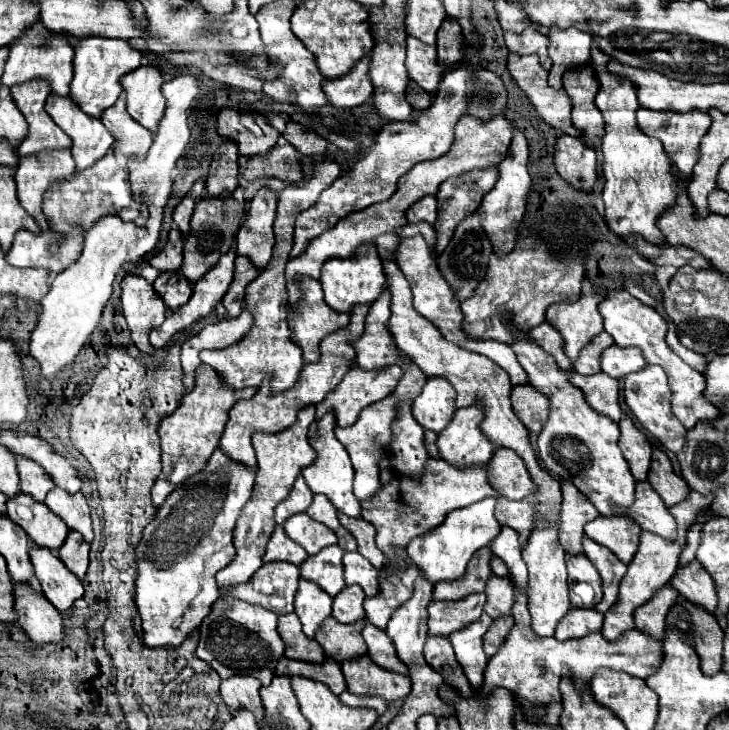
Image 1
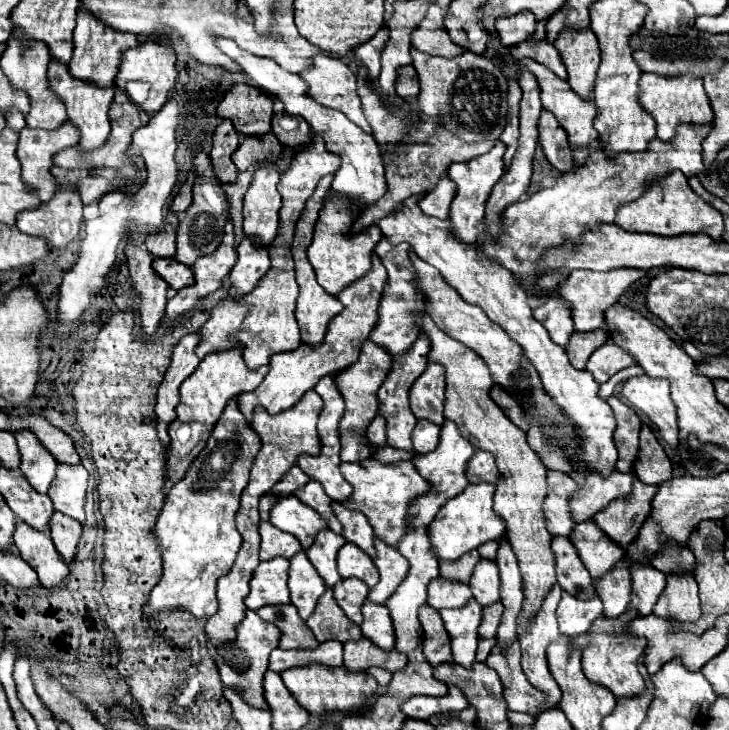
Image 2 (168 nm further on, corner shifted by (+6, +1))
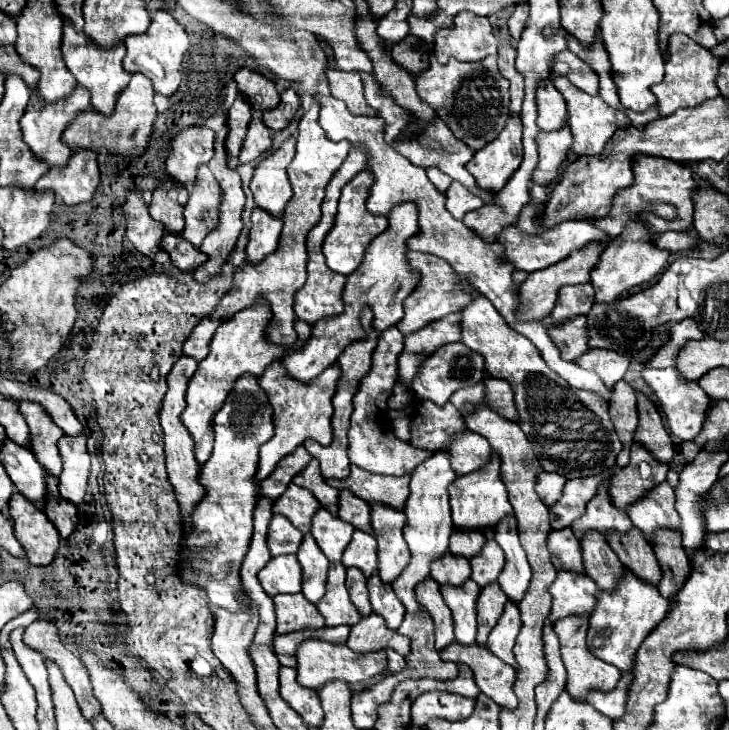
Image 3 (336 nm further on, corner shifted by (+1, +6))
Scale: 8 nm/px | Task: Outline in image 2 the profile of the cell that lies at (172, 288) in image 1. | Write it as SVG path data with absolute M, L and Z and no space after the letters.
M155 258L153 270L171 286L171 288L185 288L191 286L193 274L189 266L183 266L181 262L175 262L175 258Z

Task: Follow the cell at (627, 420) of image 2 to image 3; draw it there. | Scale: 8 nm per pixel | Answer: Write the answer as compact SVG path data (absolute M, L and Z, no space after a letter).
M618 381L612 389L612 405L610 405L612 421L616 427L616 433L624 445L624 449L618 453L616 465L626 467L630 459L630 445L634 431L638 427L638 409L636 409L636 391L626 383Z

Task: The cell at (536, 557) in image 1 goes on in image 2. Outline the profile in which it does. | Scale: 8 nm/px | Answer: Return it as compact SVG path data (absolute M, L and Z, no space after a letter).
M555 584L555 588L547 594L539 614L535 616L531 624L531 632L521 634L523 674L527 676L531 686L547 694L547 702L551 702L551 706L555 706L561 700L561 690L547 668L545 648L549 646L551 640L559 638L559 628L557 628L557 618L555 618L559 600L561 600L561 586Z

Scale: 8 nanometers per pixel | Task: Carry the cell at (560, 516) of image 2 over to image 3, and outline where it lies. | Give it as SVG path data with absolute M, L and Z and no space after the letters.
M542 471L542 473L540 473L540 483L536 485L540 499L542 499L548 507L556 505L556 501L558 501L560 495L562 495L564 483L566 483L566 477L564 477L564 475Z

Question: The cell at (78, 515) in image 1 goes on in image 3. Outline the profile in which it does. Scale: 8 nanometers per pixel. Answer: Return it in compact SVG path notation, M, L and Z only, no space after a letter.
M86 435L84 437L62 437L58 441L58 449L62 455L64 471L58 477L60 495L74 505L80 505L88 491L88 475L90 475L90 455L86 451Z

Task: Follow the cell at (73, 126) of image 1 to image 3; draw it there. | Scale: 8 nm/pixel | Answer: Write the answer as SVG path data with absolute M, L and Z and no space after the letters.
M64 25L62 57L64 57L68 71L76 77L76 83L90 93L92 109L110 117L114 113L114 105L116 105L120 91L130 81L130 75L124 73L124 69L122 69L124 45L116 45L116 49L112 49L112 53L100 53L100 49L92 49L92 45L88 45L88 41L84 41L84 33L76 33L72 29L72 25Z

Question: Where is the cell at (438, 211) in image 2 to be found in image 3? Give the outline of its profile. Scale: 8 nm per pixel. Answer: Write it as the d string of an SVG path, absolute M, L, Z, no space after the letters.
M452 181L452 185L446 189L446 209L452 213L452 217L462 219L468 211L478 209L480 205L484 205L484 201L480 201L478 195L470 193L462 183Z

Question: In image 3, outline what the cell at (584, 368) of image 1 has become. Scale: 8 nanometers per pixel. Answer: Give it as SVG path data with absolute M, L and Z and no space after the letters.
M576 317L576 321L568 321L568 325L560 325L560 329L556 329L554 325L548 325L548 329L552 329L552 339L560 347L562 357L566 361L576 361L580 355L590 351L586 317Z

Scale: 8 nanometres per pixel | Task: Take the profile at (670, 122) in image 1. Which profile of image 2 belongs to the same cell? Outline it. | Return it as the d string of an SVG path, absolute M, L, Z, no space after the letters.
M645 72L641 76L641 106L655 118L657 122L657 136L661 140L671 140L675 136L675 130L683 122L691 124L707 124L713 120L713 110L709 104L709 98L703 88L703 78L695 78L693 74L685 74L679 78L663 78L659 74Z

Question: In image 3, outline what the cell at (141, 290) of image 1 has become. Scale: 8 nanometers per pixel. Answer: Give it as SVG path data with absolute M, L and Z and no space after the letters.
M128 193L126 195L126 205L124 205L124 215L126 215L126 237L132 241L132 245L146 255L150 261L154 263L162 263L168 265L170 257L168 253L164 253L158 243L164 235L164 229L160 229L160 225L156 225L156 221L152 221L152 217L148 215L148 205L144 195L140 193Z

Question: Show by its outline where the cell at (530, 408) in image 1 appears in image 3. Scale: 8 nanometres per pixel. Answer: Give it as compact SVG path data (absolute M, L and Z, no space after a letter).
M486 377L484 385L486 385L488 405L498 415L502 415L502 417L506 417L510 421L518 421L518 409L516 409L516 403L514 403L514 393L512 393L508 381L496 379L496 377Z

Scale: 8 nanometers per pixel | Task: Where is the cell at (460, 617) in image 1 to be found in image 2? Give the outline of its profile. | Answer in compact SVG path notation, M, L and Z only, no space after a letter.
M435 578L429 586L427 604L431 604L435 610L461 608L471 596L473 594L465 582L447 582L447 578Z

